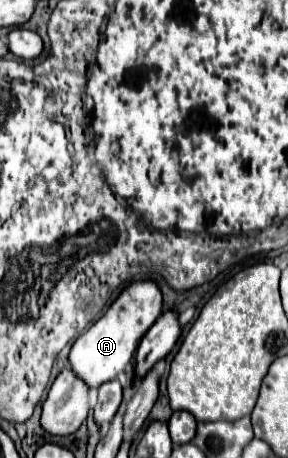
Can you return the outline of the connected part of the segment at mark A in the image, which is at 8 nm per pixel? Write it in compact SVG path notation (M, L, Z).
M153 281L131 283L125 293L107 309L107 313L93 323L71 347L69 365L75 377L79 377L89 389L99 389L103 383L121 377L131 365L135 347L145 331L161 315L161 293Z

